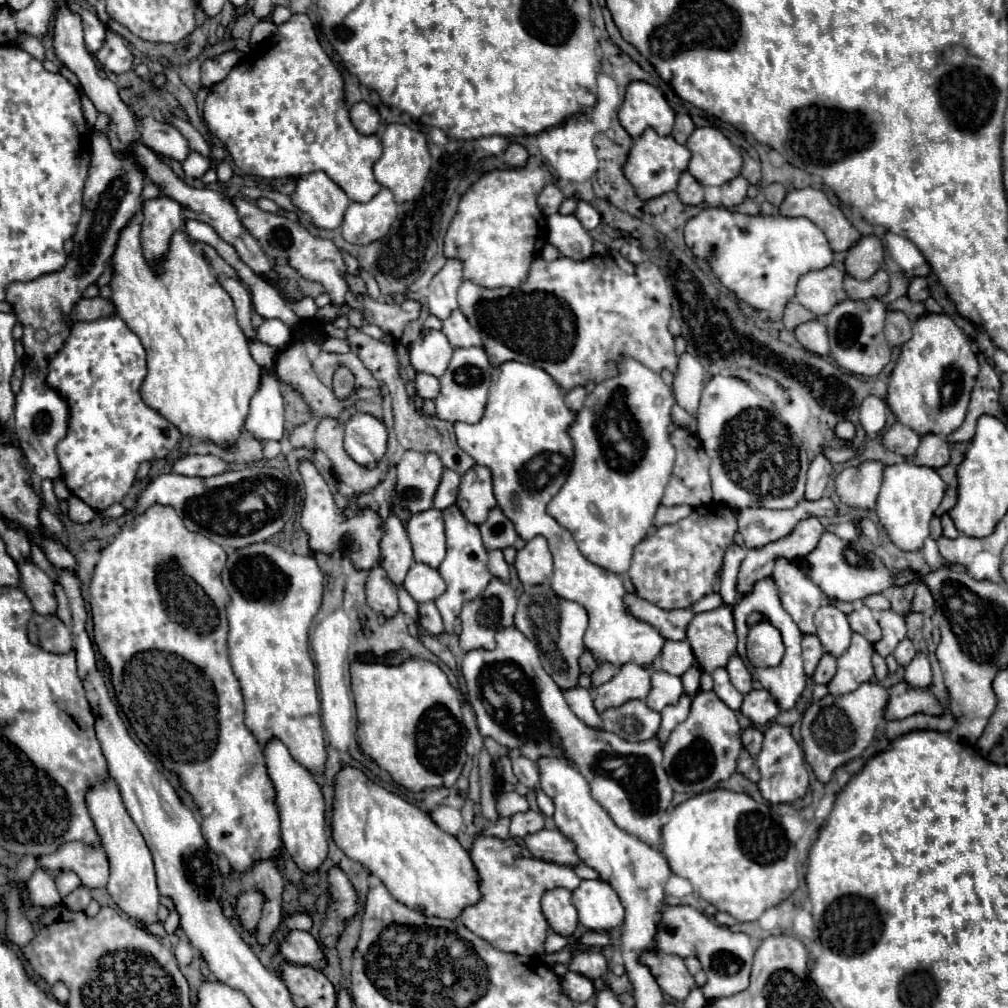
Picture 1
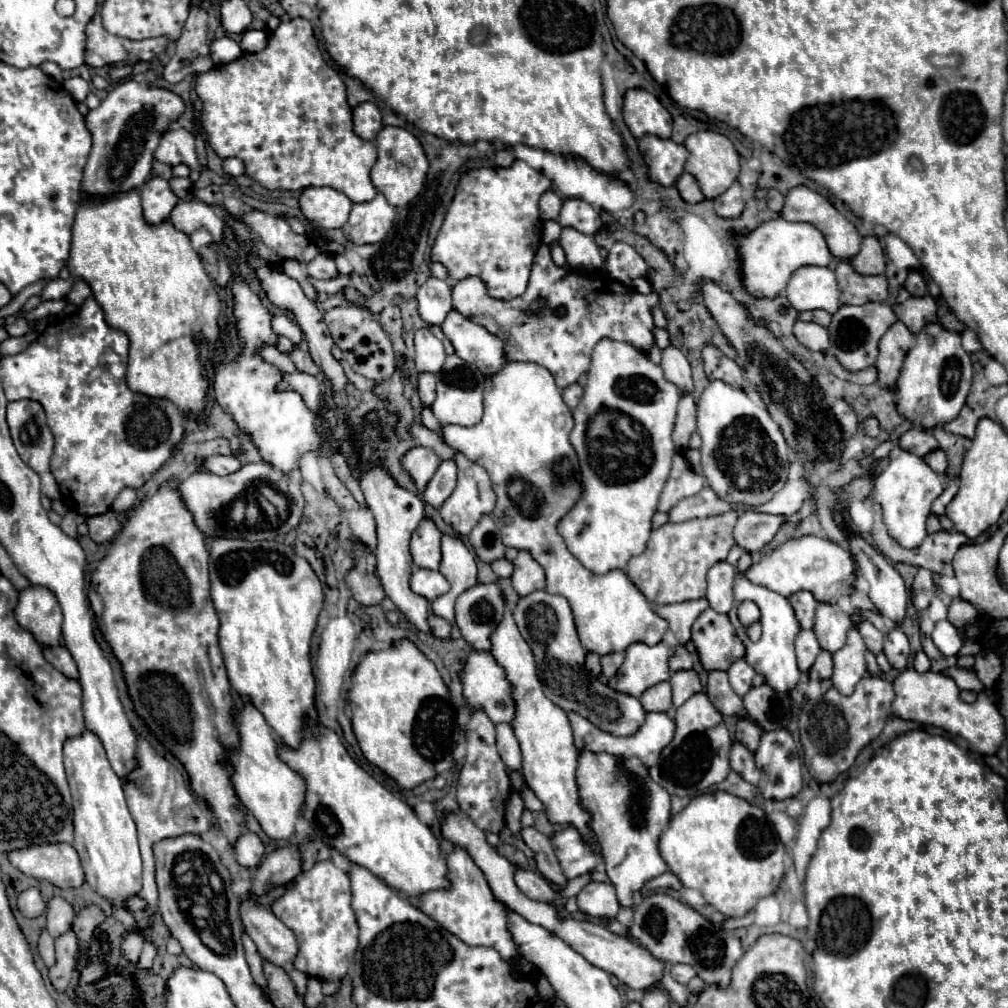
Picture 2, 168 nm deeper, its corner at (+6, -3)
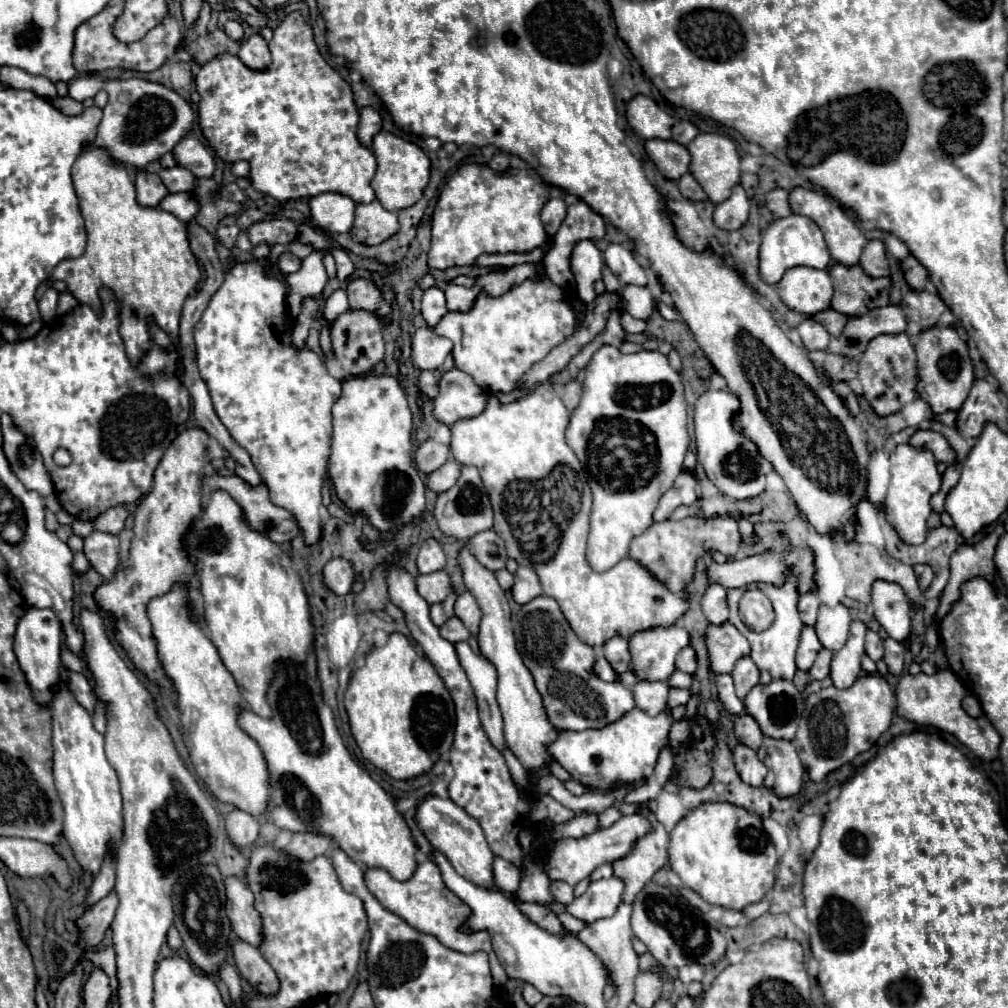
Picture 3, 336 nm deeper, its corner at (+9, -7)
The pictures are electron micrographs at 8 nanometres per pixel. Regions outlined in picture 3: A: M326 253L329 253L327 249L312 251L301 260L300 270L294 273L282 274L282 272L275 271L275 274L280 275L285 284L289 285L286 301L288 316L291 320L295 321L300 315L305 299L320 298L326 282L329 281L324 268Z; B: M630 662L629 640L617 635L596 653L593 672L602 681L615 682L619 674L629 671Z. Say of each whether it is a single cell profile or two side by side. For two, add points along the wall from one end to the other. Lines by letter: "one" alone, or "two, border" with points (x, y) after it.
A: one
B: two, border (601, 652), (609, 664), (617, 675)

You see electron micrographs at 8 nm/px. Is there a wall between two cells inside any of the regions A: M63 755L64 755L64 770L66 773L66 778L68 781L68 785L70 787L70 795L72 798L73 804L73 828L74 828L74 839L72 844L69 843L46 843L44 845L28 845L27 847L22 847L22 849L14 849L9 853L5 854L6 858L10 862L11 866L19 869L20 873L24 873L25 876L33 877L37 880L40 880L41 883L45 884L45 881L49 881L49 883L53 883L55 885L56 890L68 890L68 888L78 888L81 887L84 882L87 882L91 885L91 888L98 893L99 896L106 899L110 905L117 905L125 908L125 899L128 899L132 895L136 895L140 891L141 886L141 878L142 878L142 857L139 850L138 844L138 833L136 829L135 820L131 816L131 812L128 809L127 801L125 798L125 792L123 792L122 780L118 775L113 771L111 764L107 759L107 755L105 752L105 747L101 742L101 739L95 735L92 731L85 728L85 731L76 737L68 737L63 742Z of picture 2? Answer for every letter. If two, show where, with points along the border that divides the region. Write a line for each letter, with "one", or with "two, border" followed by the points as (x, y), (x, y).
A: two, border (72, 843), (72, 847), (79, 857), (85, 881)

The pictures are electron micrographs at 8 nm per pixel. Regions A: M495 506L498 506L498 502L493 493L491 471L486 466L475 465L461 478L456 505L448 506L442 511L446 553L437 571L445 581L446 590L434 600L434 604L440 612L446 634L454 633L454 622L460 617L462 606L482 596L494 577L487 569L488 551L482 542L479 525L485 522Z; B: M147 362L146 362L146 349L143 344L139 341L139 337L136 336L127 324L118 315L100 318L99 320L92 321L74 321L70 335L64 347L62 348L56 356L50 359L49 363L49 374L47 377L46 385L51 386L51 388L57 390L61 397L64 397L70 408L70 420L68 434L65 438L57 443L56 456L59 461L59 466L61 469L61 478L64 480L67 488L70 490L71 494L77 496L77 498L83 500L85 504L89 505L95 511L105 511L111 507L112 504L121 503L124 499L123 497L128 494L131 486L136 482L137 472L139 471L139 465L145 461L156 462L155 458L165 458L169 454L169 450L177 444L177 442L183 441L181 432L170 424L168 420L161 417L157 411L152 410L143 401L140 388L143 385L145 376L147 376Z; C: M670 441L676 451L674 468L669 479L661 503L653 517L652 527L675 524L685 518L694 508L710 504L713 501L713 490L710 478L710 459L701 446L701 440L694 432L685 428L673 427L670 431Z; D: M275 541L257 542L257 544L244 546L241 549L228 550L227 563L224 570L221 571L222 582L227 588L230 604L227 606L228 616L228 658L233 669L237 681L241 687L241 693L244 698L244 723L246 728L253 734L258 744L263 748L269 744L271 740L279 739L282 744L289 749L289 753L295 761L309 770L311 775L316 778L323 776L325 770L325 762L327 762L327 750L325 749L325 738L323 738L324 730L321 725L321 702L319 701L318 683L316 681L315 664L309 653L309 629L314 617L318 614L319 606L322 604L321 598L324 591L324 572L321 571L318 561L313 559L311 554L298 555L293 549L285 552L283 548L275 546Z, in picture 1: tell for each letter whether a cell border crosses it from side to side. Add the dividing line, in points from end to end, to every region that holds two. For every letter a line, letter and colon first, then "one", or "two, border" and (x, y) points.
A: two, border (455, 505), (469, 521), (478, 525)
B: one
C: two, border (660, 505), (686, 504), (693, 508)
D: one

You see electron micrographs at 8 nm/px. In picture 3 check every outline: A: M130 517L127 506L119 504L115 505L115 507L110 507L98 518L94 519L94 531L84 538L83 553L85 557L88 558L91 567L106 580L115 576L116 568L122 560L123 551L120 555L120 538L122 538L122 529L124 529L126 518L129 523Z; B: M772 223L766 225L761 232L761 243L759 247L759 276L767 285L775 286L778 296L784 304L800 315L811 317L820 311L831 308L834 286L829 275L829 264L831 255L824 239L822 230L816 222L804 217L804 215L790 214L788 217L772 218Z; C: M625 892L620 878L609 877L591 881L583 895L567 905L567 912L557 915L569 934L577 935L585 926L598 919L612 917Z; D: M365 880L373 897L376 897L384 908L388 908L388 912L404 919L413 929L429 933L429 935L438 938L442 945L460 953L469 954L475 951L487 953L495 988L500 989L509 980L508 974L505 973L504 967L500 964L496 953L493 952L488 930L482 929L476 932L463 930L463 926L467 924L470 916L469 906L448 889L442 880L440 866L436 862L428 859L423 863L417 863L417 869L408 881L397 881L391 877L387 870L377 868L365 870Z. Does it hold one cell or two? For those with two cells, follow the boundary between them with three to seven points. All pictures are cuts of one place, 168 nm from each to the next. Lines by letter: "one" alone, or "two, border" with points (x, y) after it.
A: two, border (94, 528), (107, 532), (120, 535)
B: two, border (827, 269), (802, 265), (792, 266), (775, 285)
C: two, border (567, 912), (578, 918), (589, 923)
D: one

